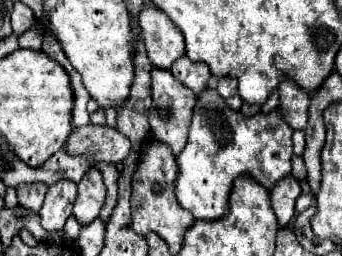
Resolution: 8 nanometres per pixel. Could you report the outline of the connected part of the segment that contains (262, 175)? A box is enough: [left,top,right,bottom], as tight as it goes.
[174,88,292,220]

